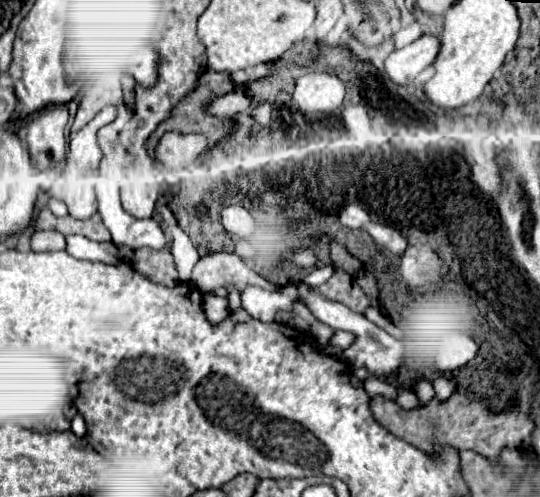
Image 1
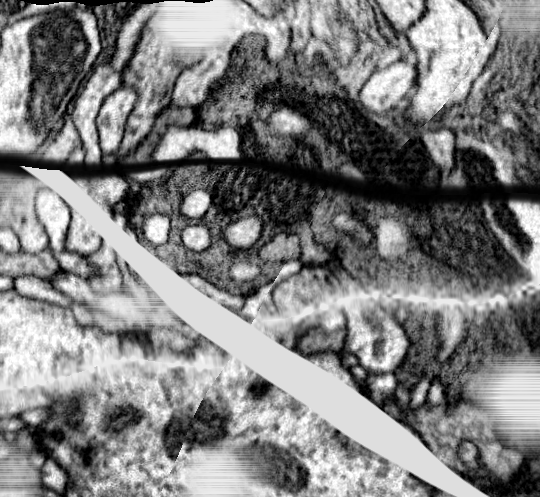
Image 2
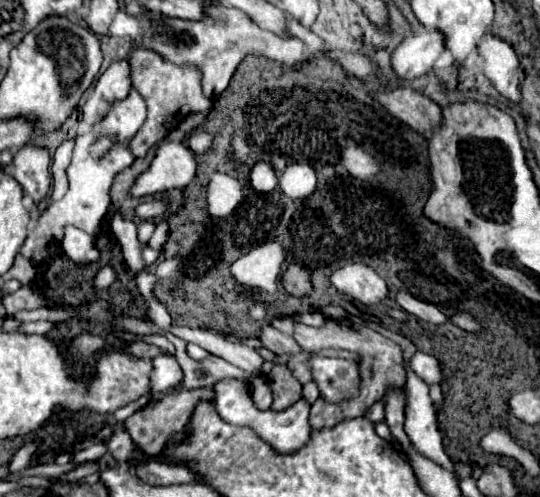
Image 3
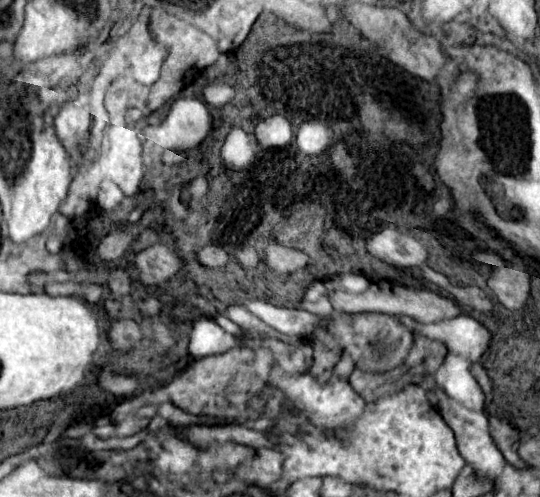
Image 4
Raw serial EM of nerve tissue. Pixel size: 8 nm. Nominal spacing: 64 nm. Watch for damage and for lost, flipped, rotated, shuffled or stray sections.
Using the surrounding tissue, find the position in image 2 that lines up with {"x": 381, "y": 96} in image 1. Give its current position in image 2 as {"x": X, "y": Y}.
{"x": 353, "y": 131}

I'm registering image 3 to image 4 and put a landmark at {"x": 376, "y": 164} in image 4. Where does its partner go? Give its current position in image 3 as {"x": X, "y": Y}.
{"x": 359, "y": 208}

